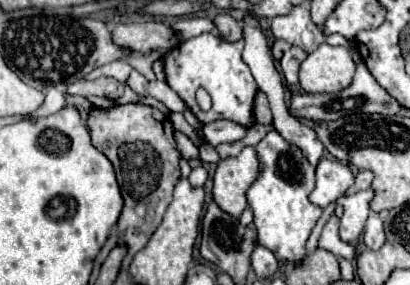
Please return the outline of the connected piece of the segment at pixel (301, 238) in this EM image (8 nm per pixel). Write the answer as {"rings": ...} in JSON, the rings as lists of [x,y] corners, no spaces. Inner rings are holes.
{"rings":[[[268,131],[256,145],[260,159],[260,177],[248,189],[248,205],[254,211],[254,225],[258,229],[258,245],[270,249],[278,261],[286,261],[290,267],[300,265],[308,251],[306,241],[322,215],[322,209],[308,201],[314,189],[314,167],[300,155],[298,147],[292,147],[280,137],[278,131]]]}

